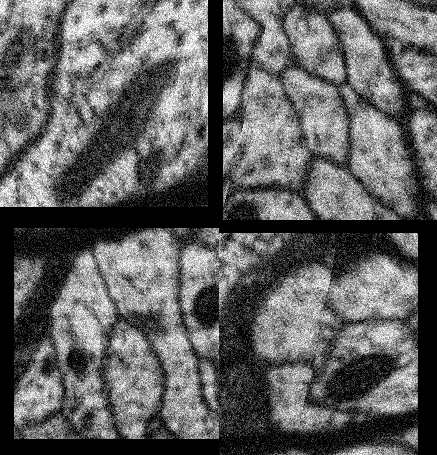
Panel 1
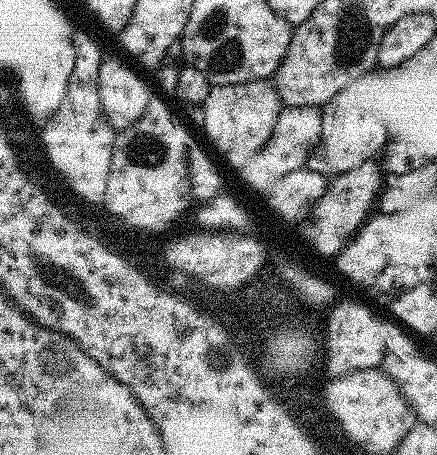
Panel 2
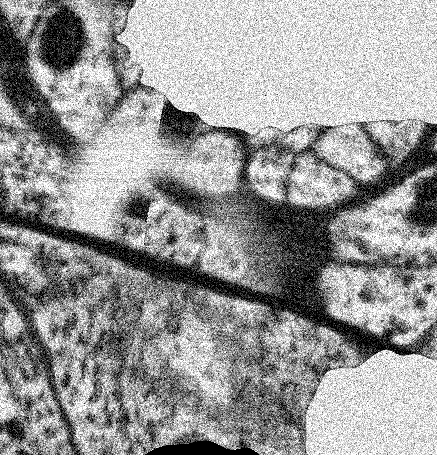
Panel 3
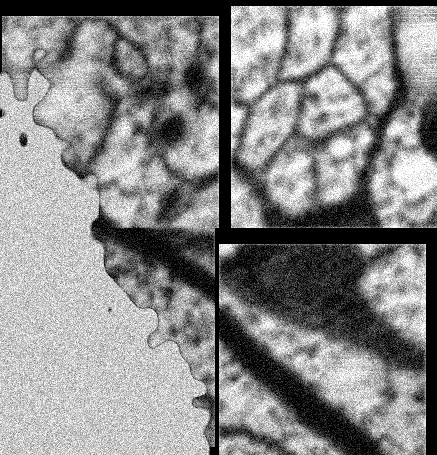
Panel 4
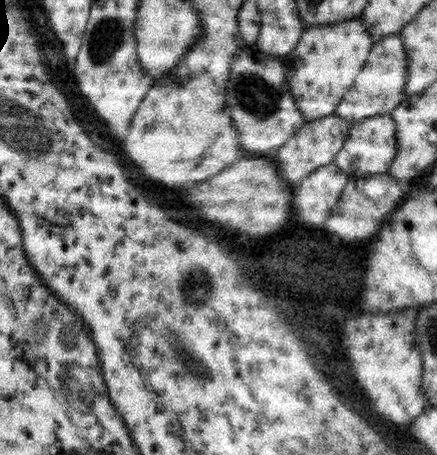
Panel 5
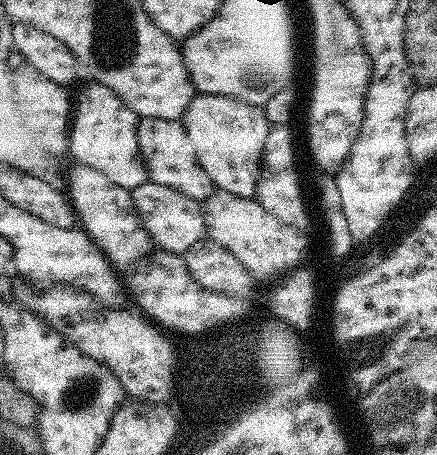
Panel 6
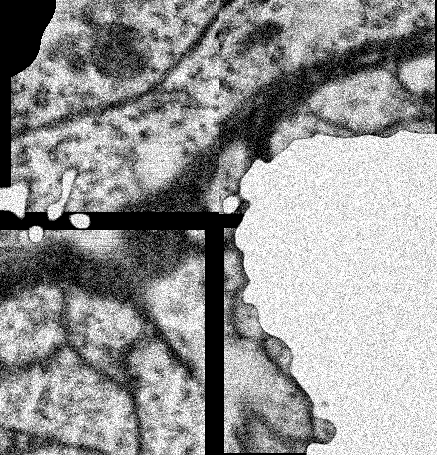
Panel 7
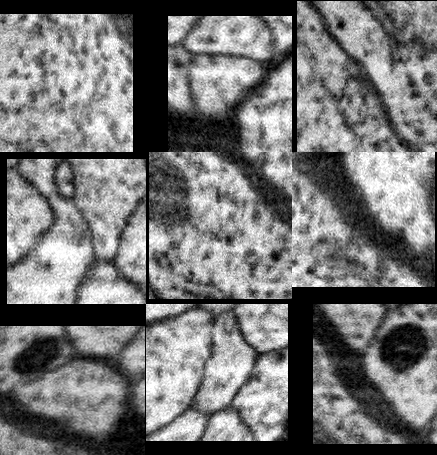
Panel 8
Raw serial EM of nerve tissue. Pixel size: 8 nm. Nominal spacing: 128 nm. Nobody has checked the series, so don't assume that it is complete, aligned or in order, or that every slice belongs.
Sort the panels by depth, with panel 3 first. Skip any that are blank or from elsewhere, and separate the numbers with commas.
3, 8, 4, 5, 1, 6, 2, 7

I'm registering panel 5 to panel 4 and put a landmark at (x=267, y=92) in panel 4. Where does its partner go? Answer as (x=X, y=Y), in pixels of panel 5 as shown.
(x=332, y=114)

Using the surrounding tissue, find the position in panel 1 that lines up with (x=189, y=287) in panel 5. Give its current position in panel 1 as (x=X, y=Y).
(x=143, y=178)

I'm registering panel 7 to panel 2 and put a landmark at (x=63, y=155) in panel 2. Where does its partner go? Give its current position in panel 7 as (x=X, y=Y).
(x=363, y=92)

